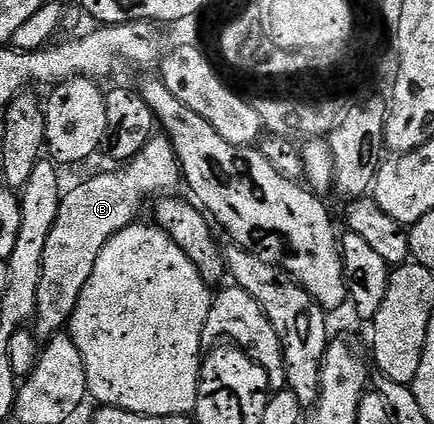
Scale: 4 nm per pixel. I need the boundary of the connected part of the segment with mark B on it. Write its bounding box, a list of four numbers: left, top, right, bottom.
[35,134,182,341]

